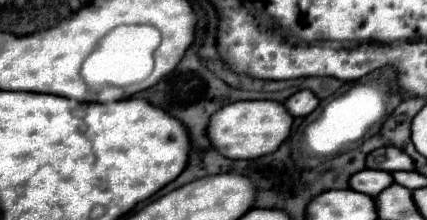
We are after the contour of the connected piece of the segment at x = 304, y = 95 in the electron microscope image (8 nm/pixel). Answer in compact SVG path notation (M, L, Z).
M300 90L294 96L290 96L288 100L284 100L284 108L288 110L288 114L292 114L294 118L304 118L308 116L314 108L318 106L318 98L310 92L310 90Z

